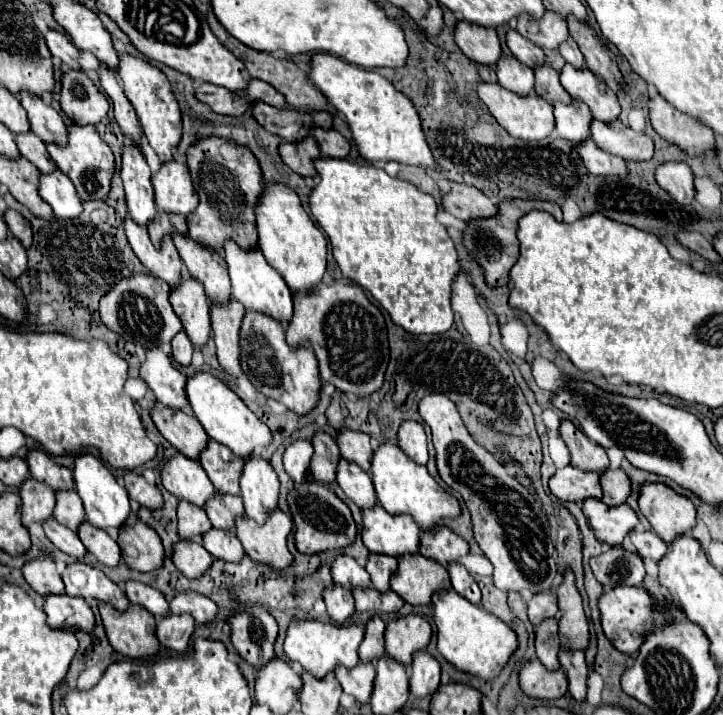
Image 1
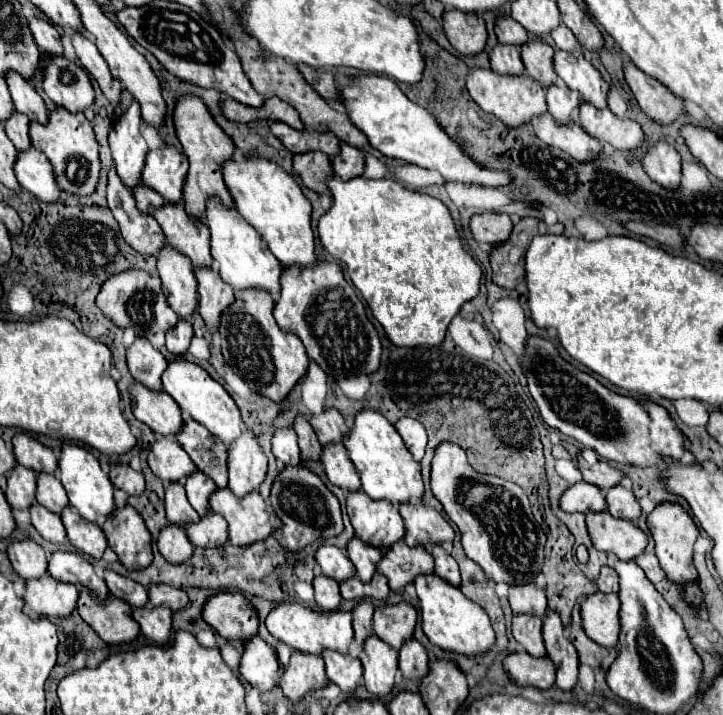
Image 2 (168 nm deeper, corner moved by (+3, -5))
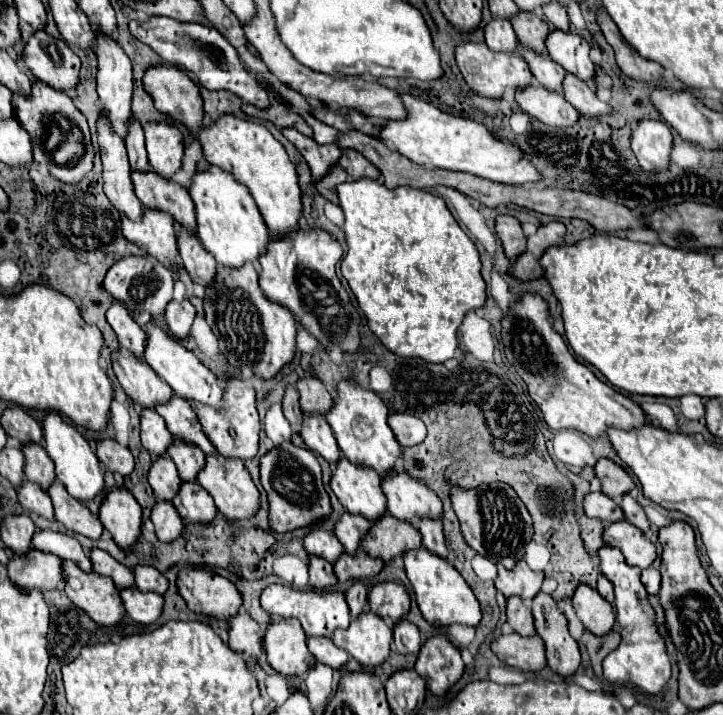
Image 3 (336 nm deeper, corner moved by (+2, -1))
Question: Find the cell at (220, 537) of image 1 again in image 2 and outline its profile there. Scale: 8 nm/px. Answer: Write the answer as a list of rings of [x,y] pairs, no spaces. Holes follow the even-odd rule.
[[[211,512],[201,516],[199,522],[187,522],[185,532],[191,540],[193,546],[203,546],[203,548],[215,548],[227,542],[227,522],[221,518],[221,514]]]

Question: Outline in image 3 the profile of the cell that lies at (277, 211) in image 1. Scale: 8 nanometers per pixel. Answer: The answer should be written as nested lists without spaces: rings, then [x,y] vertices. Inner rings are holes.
[[[224,116],[216,124],[204,128],[198,140],[202,144],[204,158],[212,166],[230,172],[240,184],[244,184],[250,190],[270,234],[276,240],[300,228],[302,190],[298,186],[296,168],[290,162],[284,146],[272,138],[266,126],[234,116]]]

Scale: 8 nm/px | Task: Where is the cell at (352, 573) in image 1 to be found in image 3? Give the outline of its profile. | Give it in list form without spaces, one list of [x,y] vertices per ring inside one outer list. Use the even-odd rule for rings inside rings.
[[[312,530],[306,538],[304,538],[304,548],[310,556],[318,556],[318,558],[324,558],[328,562],[336,562],[342,552],[344,552],[344,546],[338,542],[338,538],[332,534],[332,532],[326,532],[326,530]]]

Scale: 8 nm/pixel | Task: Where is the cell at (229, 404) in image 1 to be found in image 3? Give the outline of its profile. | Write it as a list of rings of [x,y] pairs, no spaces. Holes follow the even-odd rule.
[[[148,326],[146,334],[148,334],[146,364],[174,390],[176,396],[182,396],[188,402],[196,402],[196,404],[208,404],[208,406],[222,404],[222,398],[224,398],[222,382],[190,350],[186,350],[176,338],[160,330],[158,326]]]

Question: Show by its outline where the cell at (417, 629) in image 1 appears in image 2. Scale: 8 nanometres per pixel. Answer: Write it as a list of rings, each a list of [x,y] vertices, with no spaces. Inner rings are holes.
[[[409,602],[385,604],[375,608],[373,614],[373,632],[393,648],[413,638],[413,628],[417,622],[417,612]]]

